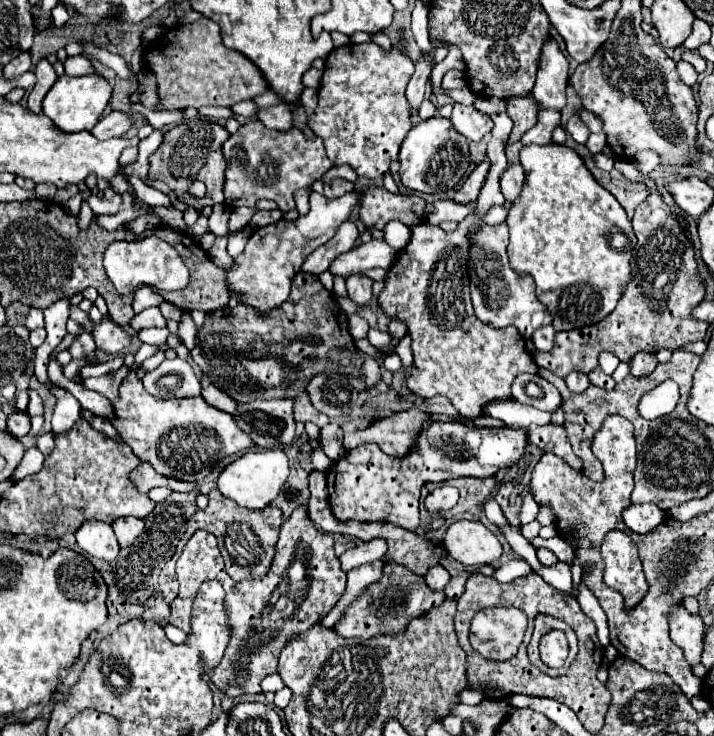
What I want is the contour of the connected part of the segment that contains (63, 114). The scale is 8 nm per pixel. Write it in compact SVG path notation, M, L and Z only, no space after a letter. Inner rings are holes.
M86 74L86 76L60 76L58 82L50 88L42 102L42 112L60 128L68 132L90 130L100 120L108 100L112 96L112 86L100 74Z

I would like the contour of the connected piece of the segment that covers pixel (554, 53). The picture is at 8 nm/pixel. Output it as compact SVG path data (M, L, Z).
M548 38L542 46L532 96L542 108L562 110L566 104L566 86L568 86L568 60L560 52L554 38Z

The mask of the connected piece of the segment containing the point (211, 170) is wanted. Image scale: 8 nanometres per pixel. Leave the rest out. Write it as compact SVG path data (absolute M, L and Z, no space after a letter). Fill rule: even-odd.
M186 120L180 126L170 128L164 134L164 142L160 148L148 158L148 178L150 180L162 180L168 184L168 188L178 196L180 202L186 206L194 208L196 212L202 212L206 206L216 206L224 202L222 194L222 182L224 182L224 170L226 170L226 160L222 158L222 142L226 142L230 134L226 132L224 126L218 126L214 122L206 120ZM194 180L202 180L208 188L204 198L192 198L186 190Z

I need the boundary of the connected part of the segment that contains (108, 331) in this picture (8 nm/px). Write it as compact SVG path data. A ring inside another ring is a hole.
M104 316L102 322L94 326L92 336L94 336L94 342L96 342L96 348L98 348L98 350L104 350L104 352L114 354L114 356L116 356L120 350L124 350L124 348L130 344L130 340L132 340L132 336L128 336L128 334L126 334L118 324L114 324L108 316Z

